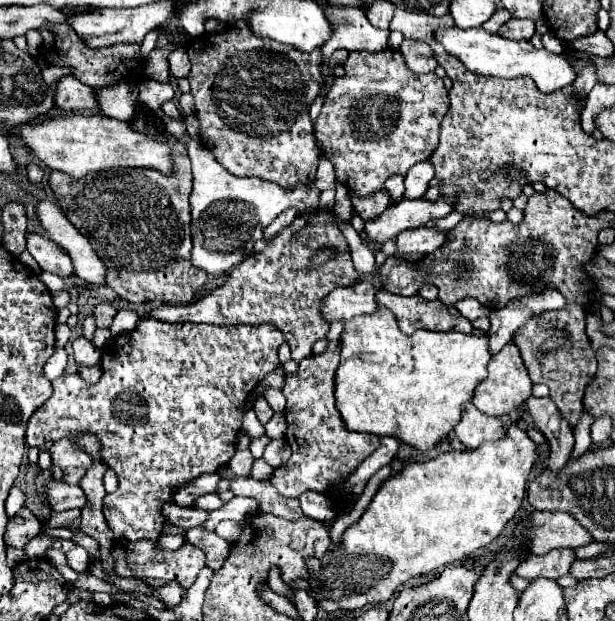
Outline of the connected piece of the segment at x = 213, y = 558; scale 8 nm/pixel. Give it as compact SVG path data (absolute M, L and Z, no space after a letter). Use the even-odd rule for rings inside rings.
M195 526L195 528L189 528L185 532L187 536L187 542L201 548L207 556L207 566L213 568L213 570L219 570L223 566L223 562L227 560L229 556L229 544L219 538L215 532L209 532L205 530L203 526Z

